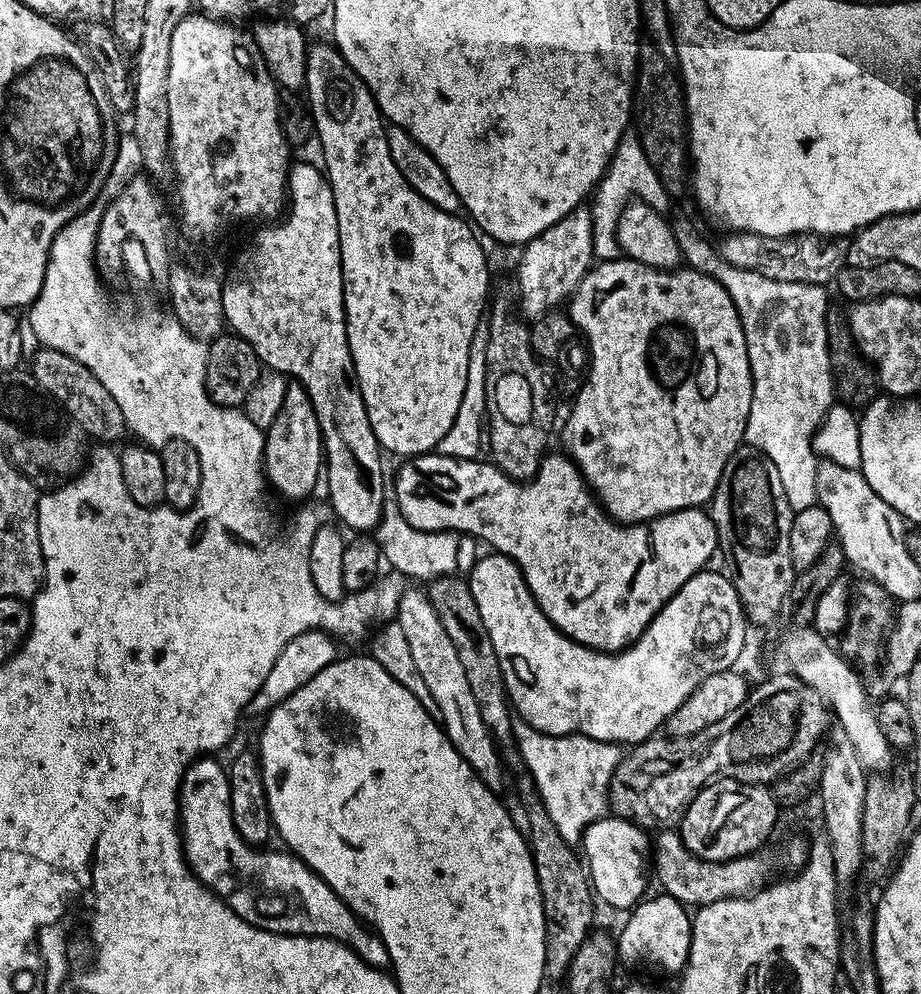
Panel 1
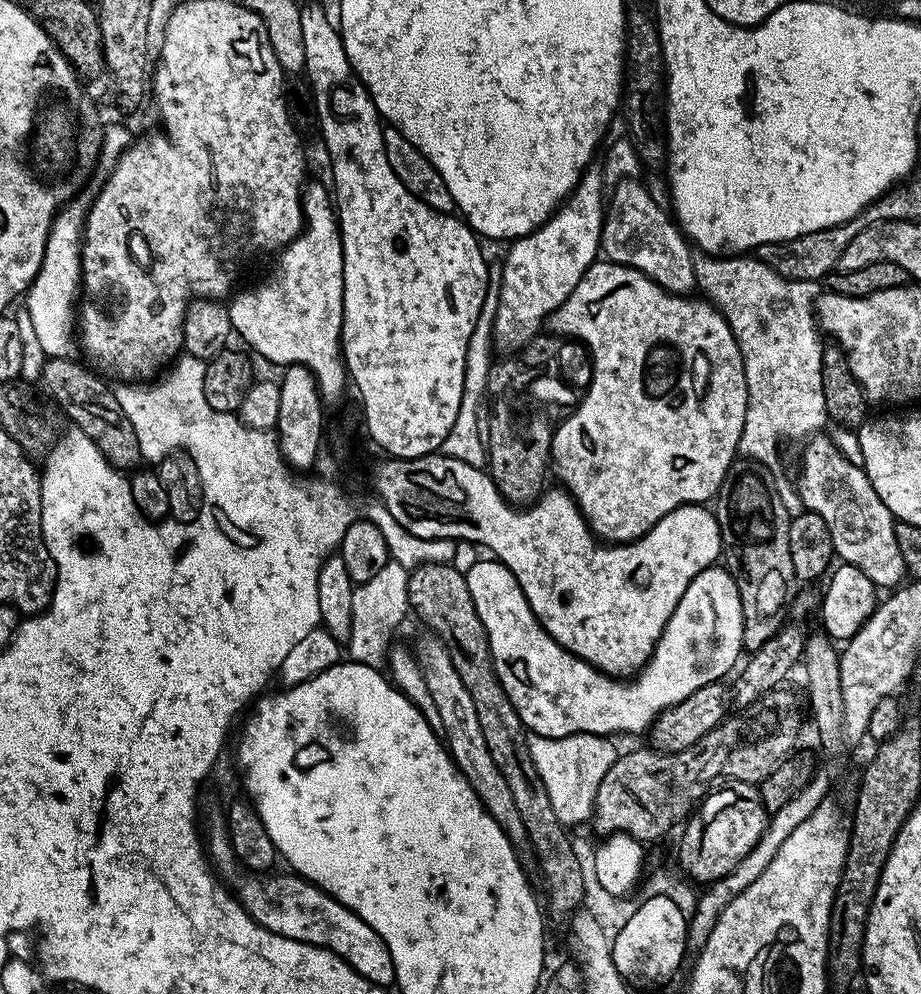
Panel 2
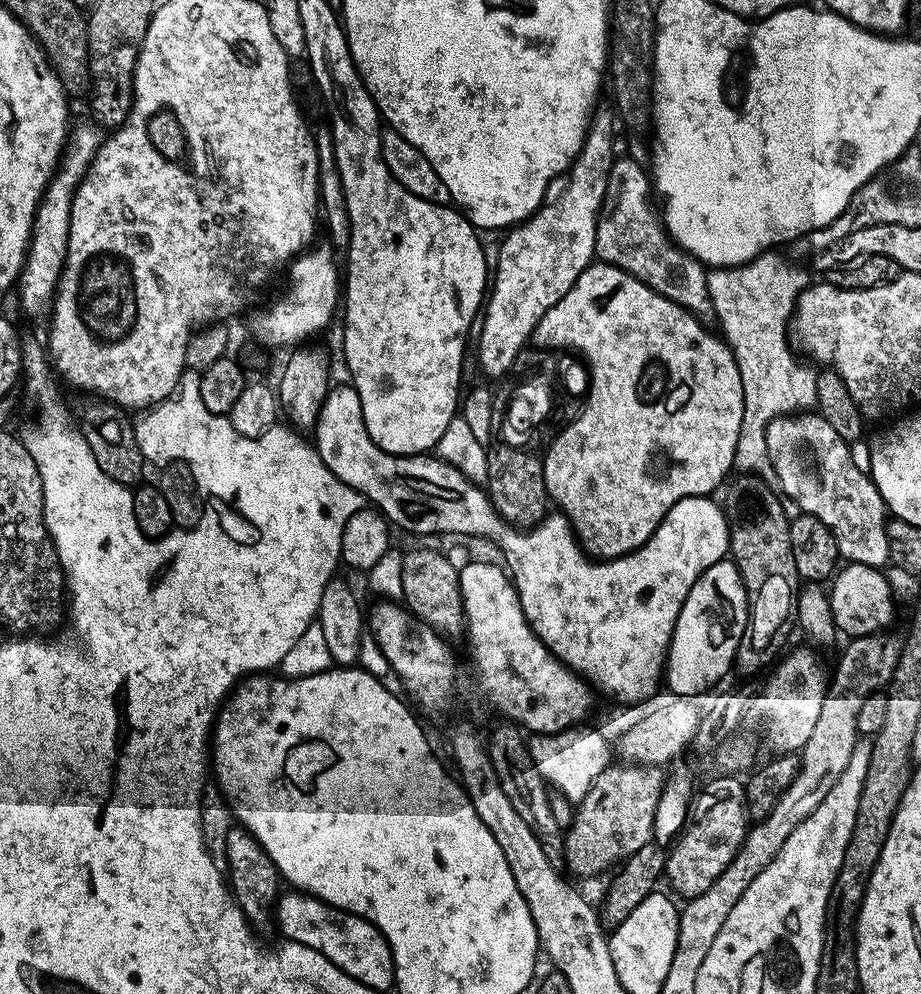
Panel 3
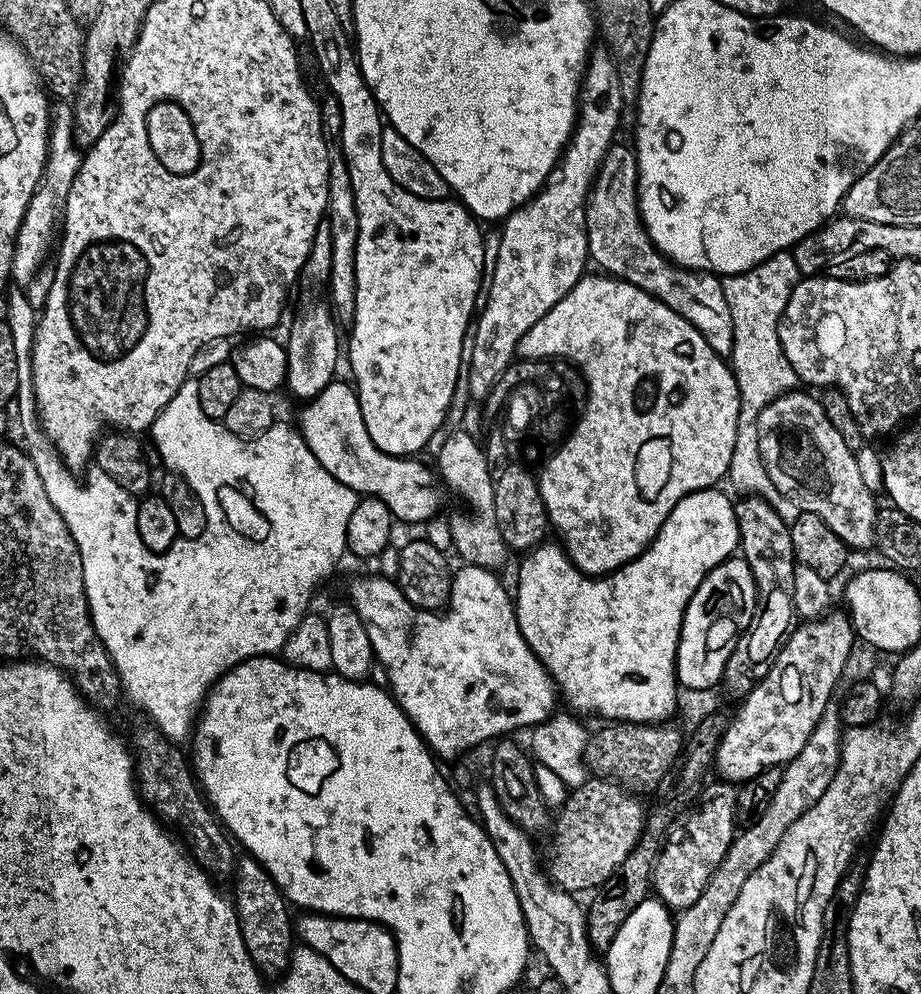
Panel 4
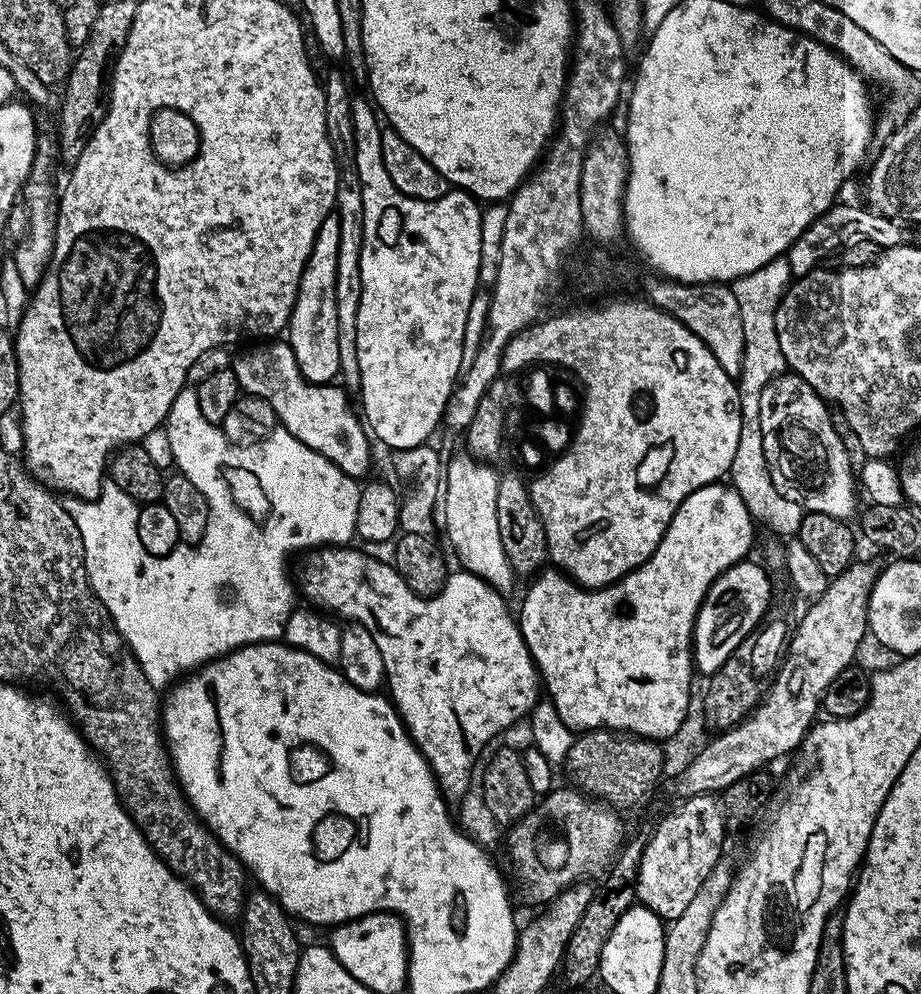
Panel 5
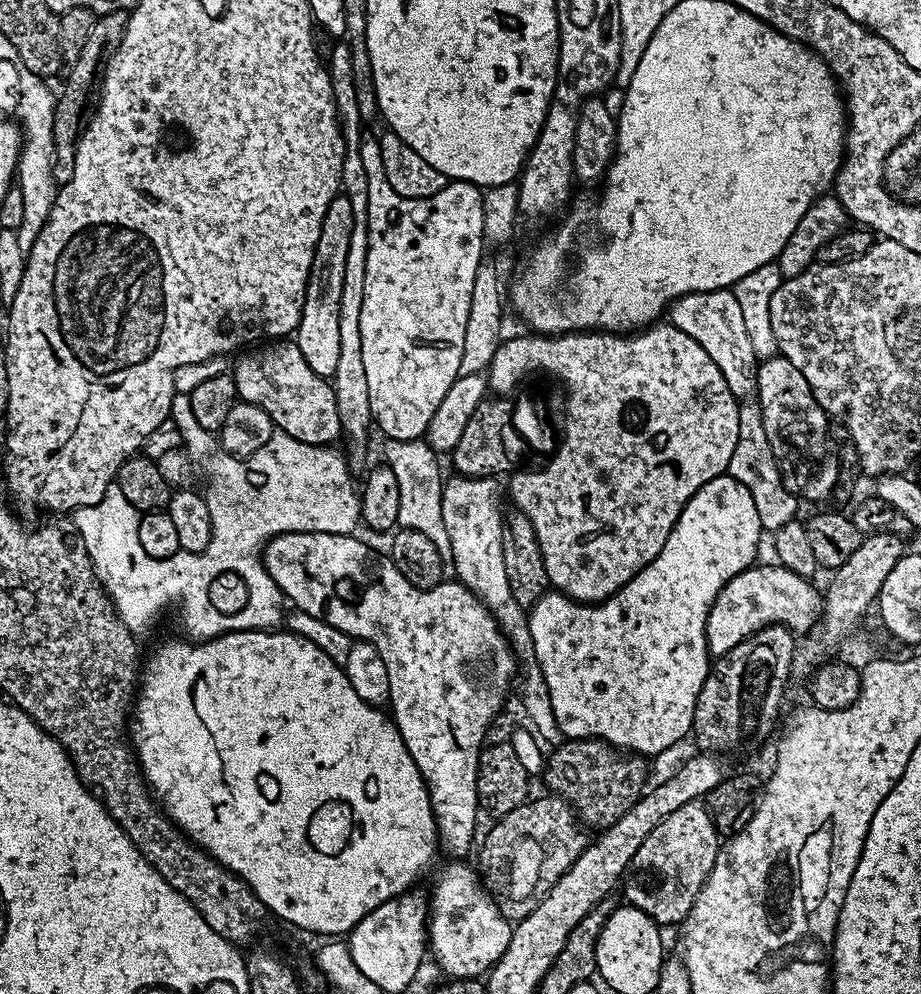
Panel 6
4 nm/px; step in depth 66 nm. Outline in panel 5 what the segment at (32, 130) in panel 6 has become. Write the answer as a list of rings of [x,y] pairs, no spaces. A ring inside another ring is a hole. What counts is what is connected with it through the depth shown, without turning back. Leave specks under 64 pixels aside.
[[[41,131],[36,137],[34,162],[31,164],[30,174],[21,188],[22,202],[26,204],[28,212],[28,226],[26,240],[22,241],[12,252],[19,275],[25,288],[30,292],[40,284],[41,278],[47,271],[47,266],[52,260],[53,242],[56,237],[58,186],[54,184],[54,164],[58,162],[59,143],[52,131]]]

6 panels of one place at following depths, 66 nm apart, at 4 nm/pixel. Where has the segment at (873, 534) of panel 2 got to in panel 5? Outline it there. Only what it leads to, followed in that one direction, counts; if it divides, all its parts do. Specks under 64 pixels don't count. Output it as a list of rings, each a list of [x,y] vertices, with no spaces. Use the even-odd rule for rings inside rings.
[[[795,374],[772,377],[760,395],[762,450],[766,454],[768,473],[778,494],[790,498],[790,502],[801,504],[805,512],[830,514],[830,518],[848,522],[851,521],[851,516],[855,517],[858,512],[858,480],[847,458],[846,446],[842,446],[842,439],[838,438],[837,431],[831,425],[831,416],[832,412],[825,400],[804,379]]]

